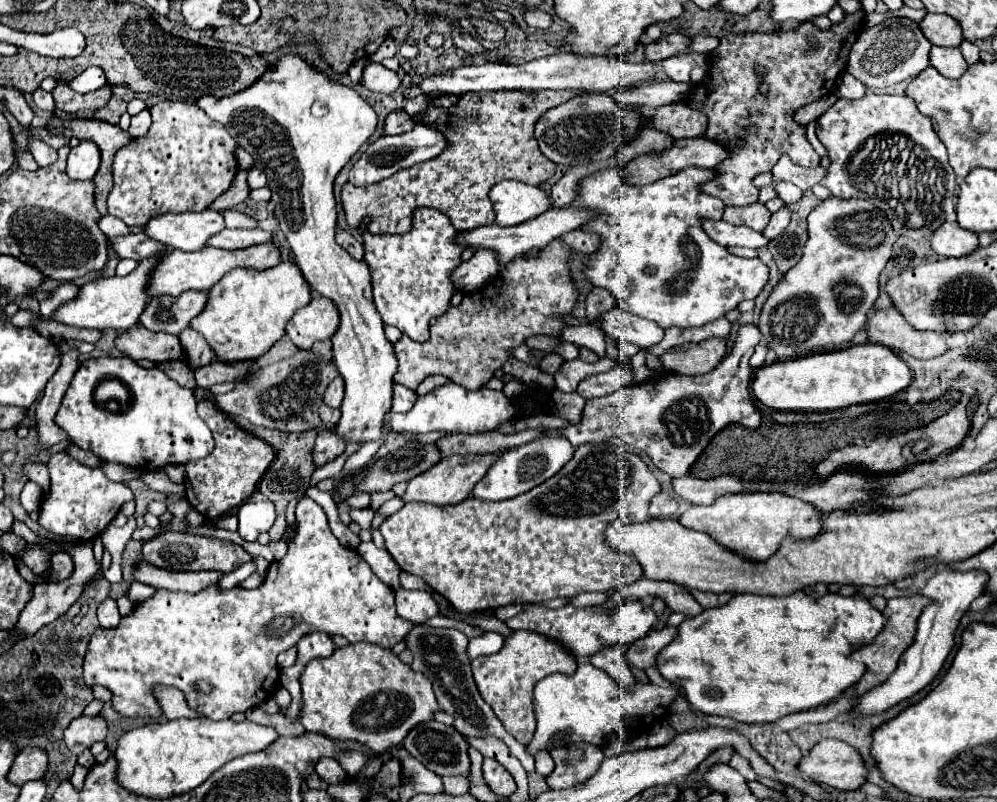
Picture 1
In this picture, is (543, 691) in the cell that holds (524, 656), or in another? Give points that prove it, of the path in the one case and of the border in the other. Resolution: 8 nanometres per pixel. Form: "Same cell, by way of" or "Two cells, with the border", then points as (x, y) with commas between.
Two cells, with the border (526, 746), (531, 742), (537, 724), (532, 702), (533, 687), (535, 687), (537, 681), (553, 673), (573, 674), (577, 670), (578, 665)

